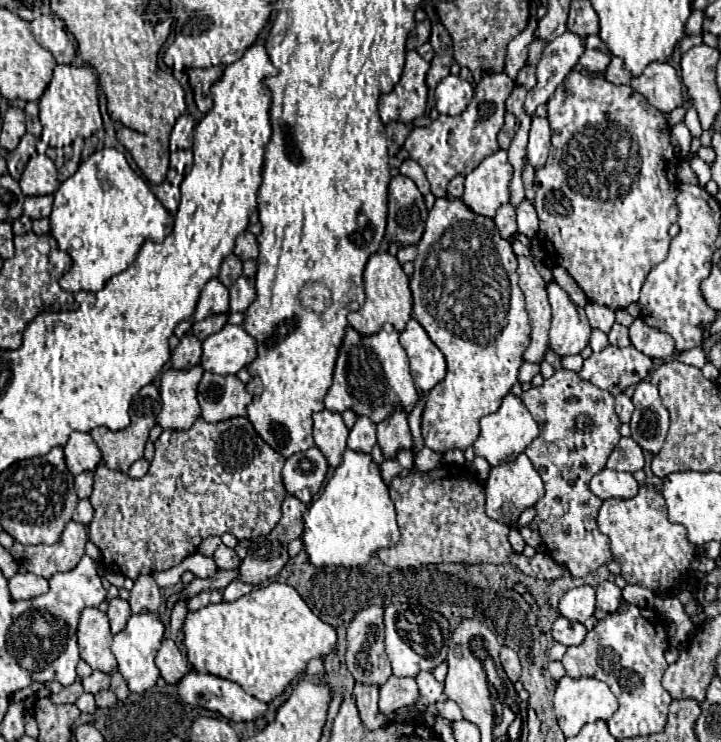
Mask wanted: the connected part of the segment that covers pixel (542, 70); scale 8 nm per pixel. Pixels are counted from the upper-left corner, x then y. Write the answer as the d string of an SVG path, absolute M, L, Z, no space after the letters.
M565 32L557 36L541 54L541 62L537 66L537 86L527 92L525 110L529 116L535 114L535 108L547 102L555 88L563 82L563 78L573 70L579 56L585 52L585 36L575 32Z

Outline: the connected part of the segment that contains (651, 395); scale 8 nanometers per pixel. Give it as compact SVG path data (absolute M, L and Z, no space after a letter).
M649 380L637 384L633 392L635 412L631 418L631 438L647 452L657 454L665 442L665 434L669 428L669 412L661 404L657 386Z

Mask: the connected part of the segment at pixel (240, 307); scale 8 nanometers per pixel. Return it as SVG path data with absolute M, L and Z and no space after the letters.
M239 278L231 288L229 288L229 310L231 312L245 312L249 308L249 302L253 302L255 290L253 290L253 280L251 278Z

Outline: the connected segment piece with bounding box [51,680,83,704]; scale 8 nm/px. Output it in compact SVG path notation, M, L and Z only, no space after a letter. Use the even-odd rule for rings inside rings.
M77 680L77 682L73 682L71 686L65 686L59 694L53 694L51 700L53 700L53 702L67 704L67 702L75 702L81 694L83 694L83 686L81 686L81 680Z

